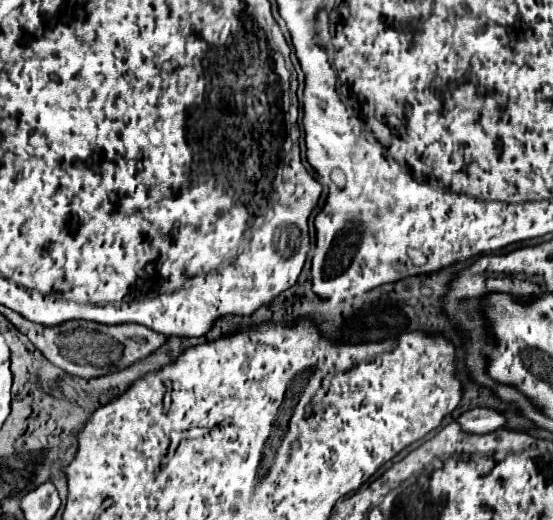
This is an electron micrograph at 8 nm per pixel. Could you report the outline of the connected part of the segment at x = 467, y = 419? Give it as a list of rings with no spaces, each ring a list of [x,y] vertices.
[[[478,407],[478,409],[470,409],[470,411],[462,413],[458,417],[458,423],[462,425],[464,431],[470,431],[470,433],[492,433],[506,425],[506,417],[504,417],[504,413],[500,413],[496,409]]]

